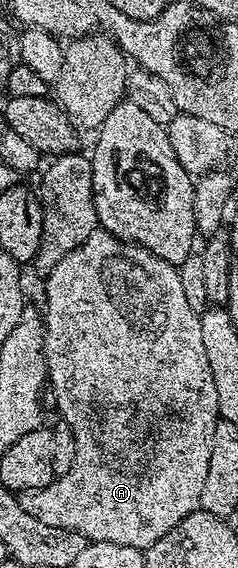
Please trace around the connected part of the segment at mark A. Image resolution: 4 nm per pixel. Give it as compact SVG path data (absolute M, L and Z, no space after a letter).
M98 230L78 250L70 250L52 272L47 273L44 284L44 362L46 380L50 390L56 395L60 405L63 423L70 426L74 434L74 462L66 474L56 476L51 484L38 490L19 493L22 510L30 518L38 518L46 526L58 526L62 530L74 530L88 541L118 542L118 546L134 546L146 550L158 542L182 518L197 511L202 498L202 485L206 483L206 466L210 466L210 442L214 438L214 426L220 419L218 410L218 390L214 390L214 374L210 374L210 361L206 359L206 349L202 343L201 313L190 310L186 303L186 293L182 290L180 269L175 264L158 258L150 250L137 244L128 244L109 232Z

